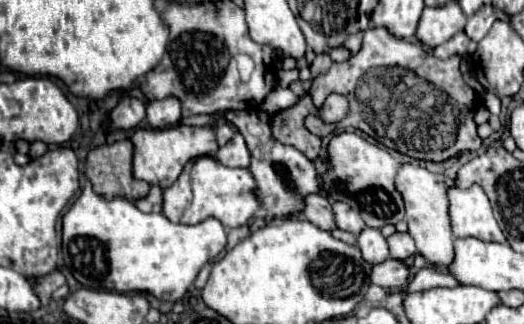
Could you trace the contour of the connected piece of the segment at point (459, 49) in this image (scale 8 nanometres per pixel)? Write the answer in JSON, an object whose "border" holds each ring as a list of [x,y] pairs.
{"border":[[[461,31],[461,33],[453,35],[449,41],[445,41],[443,45],[435,47],[433,53],[435,53],[435,57],[439,57],[439,59],[447,59],[447,57],[451,57],[451,55],[463,55],[465,49],[467,49],[467,45],[469,45],[469,37]]]}

